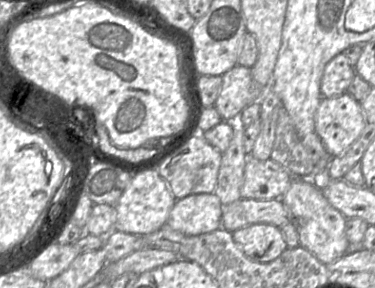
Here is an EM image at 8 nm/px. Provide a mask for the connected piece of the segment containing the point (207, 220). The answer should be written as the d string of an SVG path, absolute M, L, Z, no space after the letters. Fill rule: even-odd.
M193 194L176 200L167 225L188 236L211 233L221 228L222 204L218 196Z

